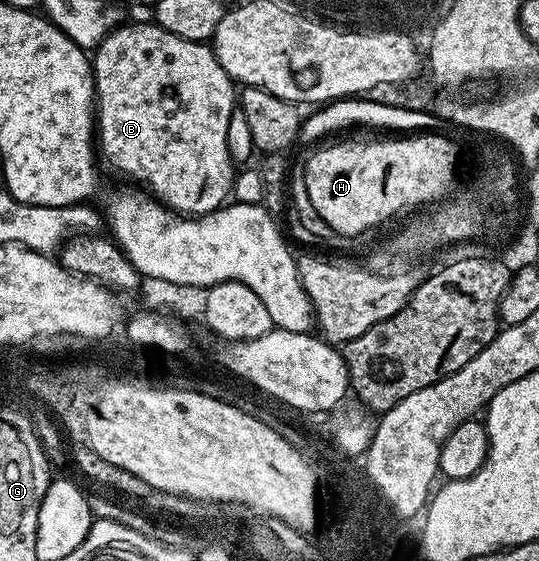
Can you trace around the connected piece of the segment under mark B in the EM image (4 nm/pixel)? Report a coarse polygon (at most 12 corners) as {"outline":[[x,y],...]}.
{"outline":[[153,21],[92,51],[96,143],[186,217],[227,202],[236,84]]}

